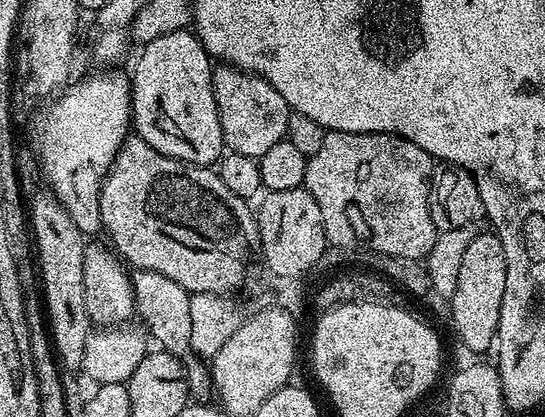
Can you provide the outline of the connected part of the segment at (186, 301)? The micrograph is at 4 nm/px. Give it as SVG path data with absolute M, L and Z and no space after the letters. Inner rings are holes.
M135 269L131 273L131 283L134 294L135 311L138 316L141 316L146 327L147 333L159 343L157 344L163 351L170 353L172 356L179 356L184 358L185 376L188 382L189 393L198 400L206 400L211 397L213 393L211 369L207 363L197 355L191 354L192 346L190 335L192 333L191 311L190 311L190 295L186 289L179 286L178 283L171 281L164 274L158 274L157 271L146 271L144 269Z

